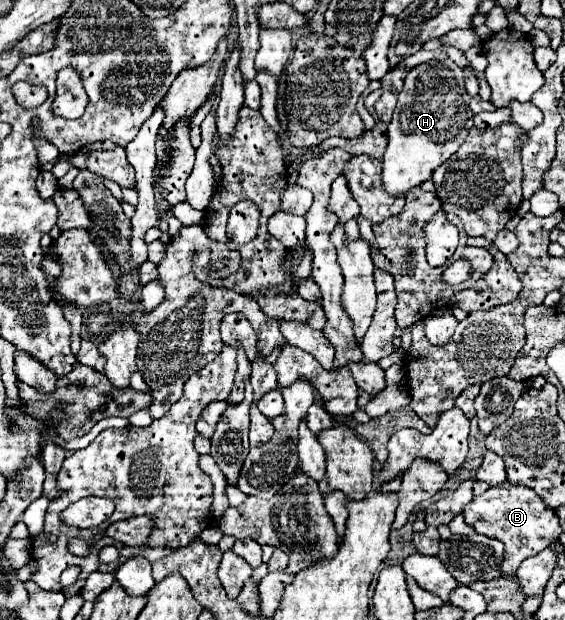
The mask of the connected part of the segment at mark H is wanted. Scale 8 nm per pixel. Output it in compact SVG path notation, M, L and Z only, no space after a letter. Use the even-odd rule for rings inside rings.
M452 59L428 61L408 73L388 125L388 147L382 159L382 181L388 195L406 197L414 187L432 179L434 169L458 151L474 125L468 101L470 95L464 89L462 69Z

